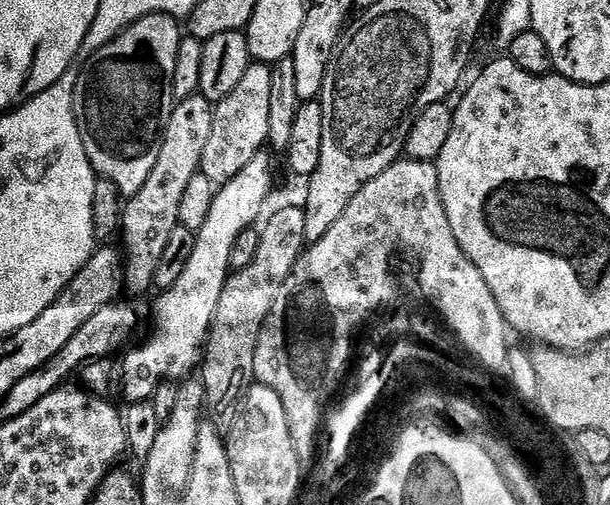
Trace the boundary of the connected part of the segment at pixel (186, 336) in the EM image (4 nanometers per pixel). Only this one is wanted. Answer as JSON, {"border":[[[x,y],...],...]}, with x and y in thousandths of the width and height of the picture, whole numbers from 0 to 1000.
{"border":[[[434,299],[421,303],[418,315],[411,315],[411,323],[405,323],[405,331],[392,339],[392,347],[385,347],[385,354],[357,372],[352,402],[346,402],[339,436],[333,442],[333,450],[326,450],[320,473],[320,497],[313,497],[313,513],[307,513],[307,529],[300,529],[300,545],[293,545],[293,552],[287,552],[284,566],[269,574],[262,582],[264,590],[251,604],[251,669],[234,677],[220,699],[208,701],[205,717],[202,713],[197,717],[207,796],[249,794],[261,764],[308,749],[315,741],[310,737],[316,729],[318,737],[331,721],[336,685],[343,673],[343,651],[349,644],[352,616],[359,608],[359,584],[366,584],[366,568],[379,539],[379,493],[385,473],[398,457],[416,451],[423,444],[421,428],[431,398],[451,372],[448,319],[438,305],[439,301]]]}

